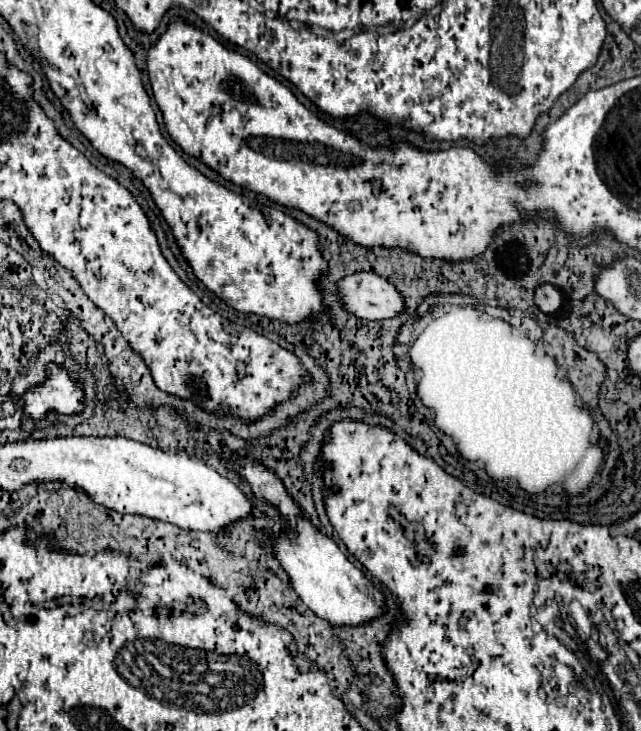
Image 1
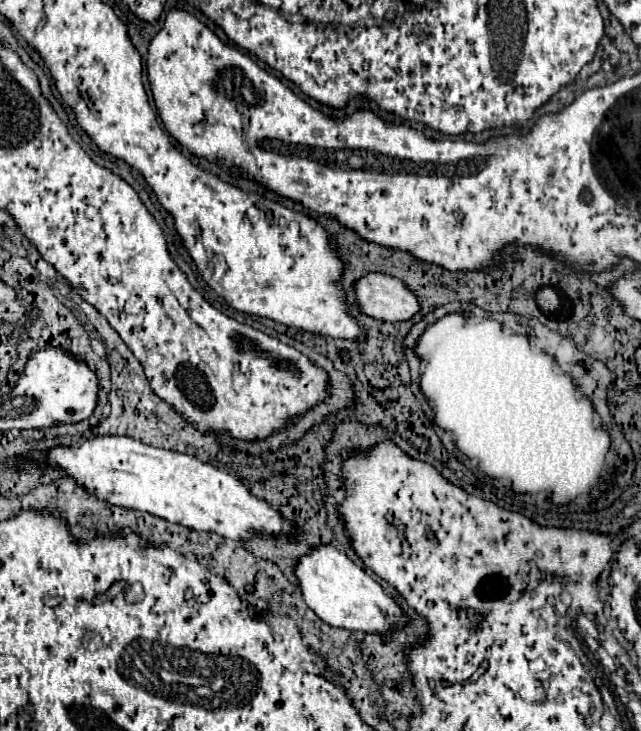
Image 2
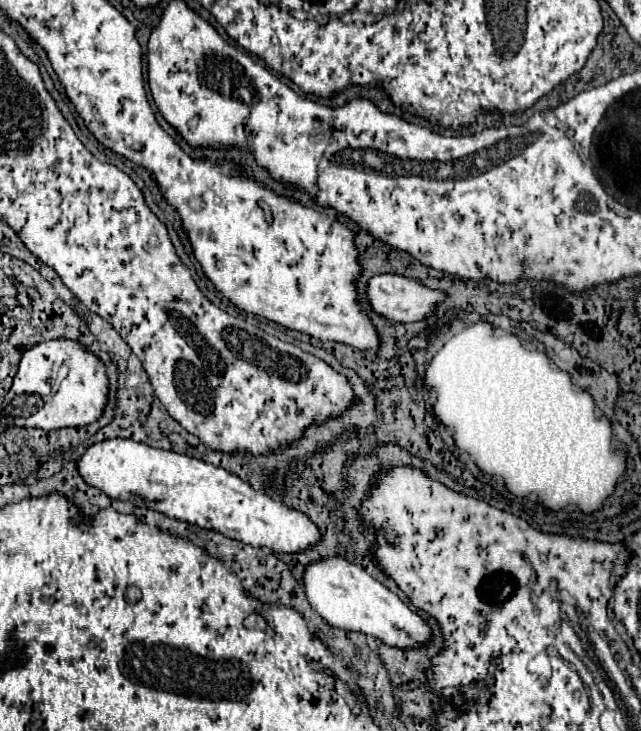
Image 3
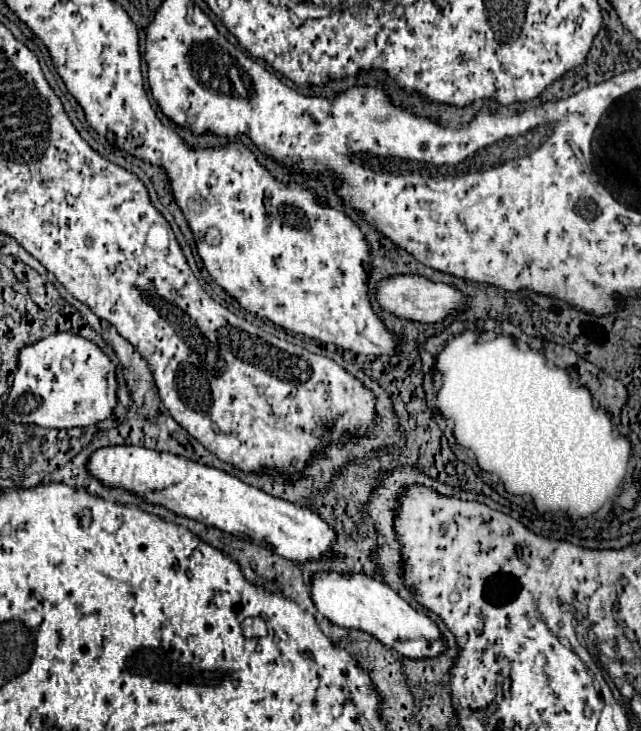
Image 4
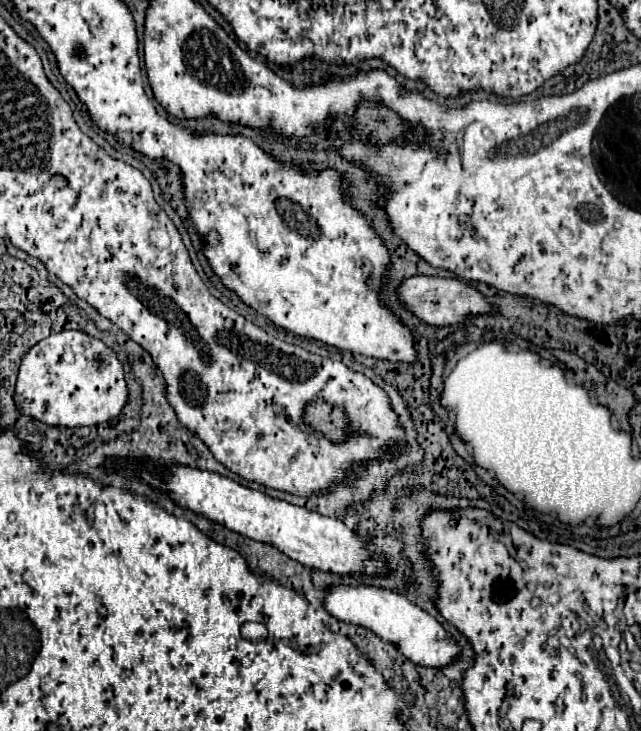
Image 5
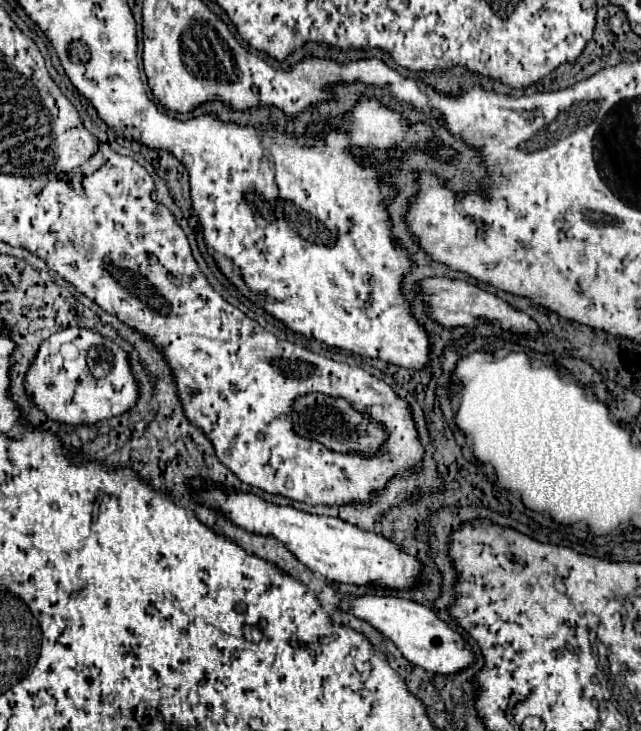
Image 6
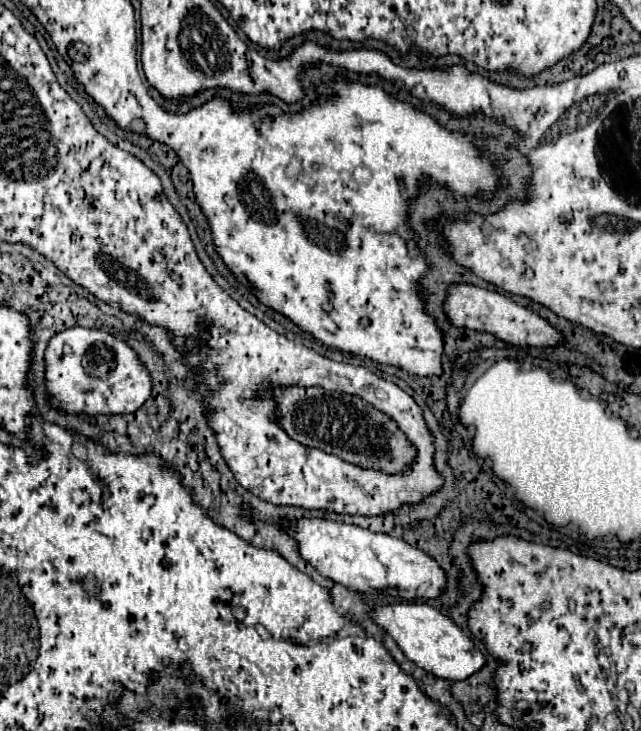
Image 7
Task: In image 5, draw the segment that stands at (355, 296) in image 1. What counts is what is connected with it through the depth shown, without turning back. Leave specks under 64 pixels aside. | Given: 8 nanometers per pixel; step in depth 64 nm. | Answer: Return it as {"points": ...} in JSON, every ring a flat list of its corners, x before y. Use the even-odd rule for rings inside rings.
{"points":[[412,276,408,280,402,280,402,284,396,288,396,294,406,310,410,310,414,316,418,316,422,322,430,326,460,324,470,316,492,312,490,302,480,292,476,292,476,288,462,284,460,280,446,280,436,276]]}

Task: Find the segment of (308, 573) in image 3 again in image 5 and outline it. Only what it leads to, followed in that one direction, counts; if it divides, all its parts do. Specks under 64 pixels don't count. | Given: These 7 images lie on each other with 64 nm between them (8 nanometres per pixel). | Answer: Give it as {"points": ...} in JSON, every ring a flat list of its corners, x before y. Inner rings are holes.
{"points":[[332,584,326,588,322,604,324,604,324,610,336,620,368,628,384,642,394,644,414,664,440,668,440,666,450,664,460,652,454,638,442,628,442,624,434,616,430,616,428,612,412,604,406,596,396,594,388,588]]}

